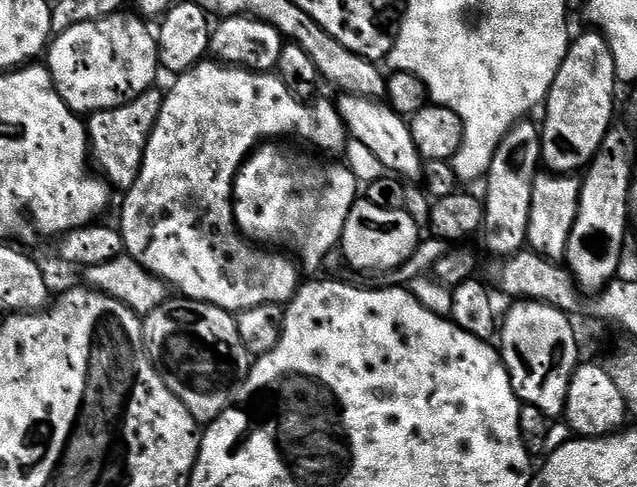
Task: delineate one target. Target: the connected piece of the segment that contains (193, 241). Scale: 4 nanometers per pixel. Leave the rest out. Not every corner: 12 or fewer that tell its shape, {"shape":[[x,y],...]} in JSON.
{"shape":[[197,63],[167,88],[125,252],[186,299],[287,304],[301,272],[236,226],[265,141],[350,136],[333,100]]}

